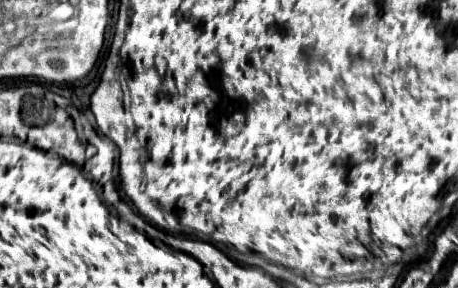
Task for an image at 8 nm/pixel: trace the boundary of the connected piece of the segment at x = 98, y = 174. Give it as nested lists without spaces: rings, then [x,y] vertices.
[[[94,131],[88,134],[89,142],[94,143],[97,153],[88,162],[91,179],[100,185],[114,180],[113,165],[116,146],[107,137],[100,136]]]

